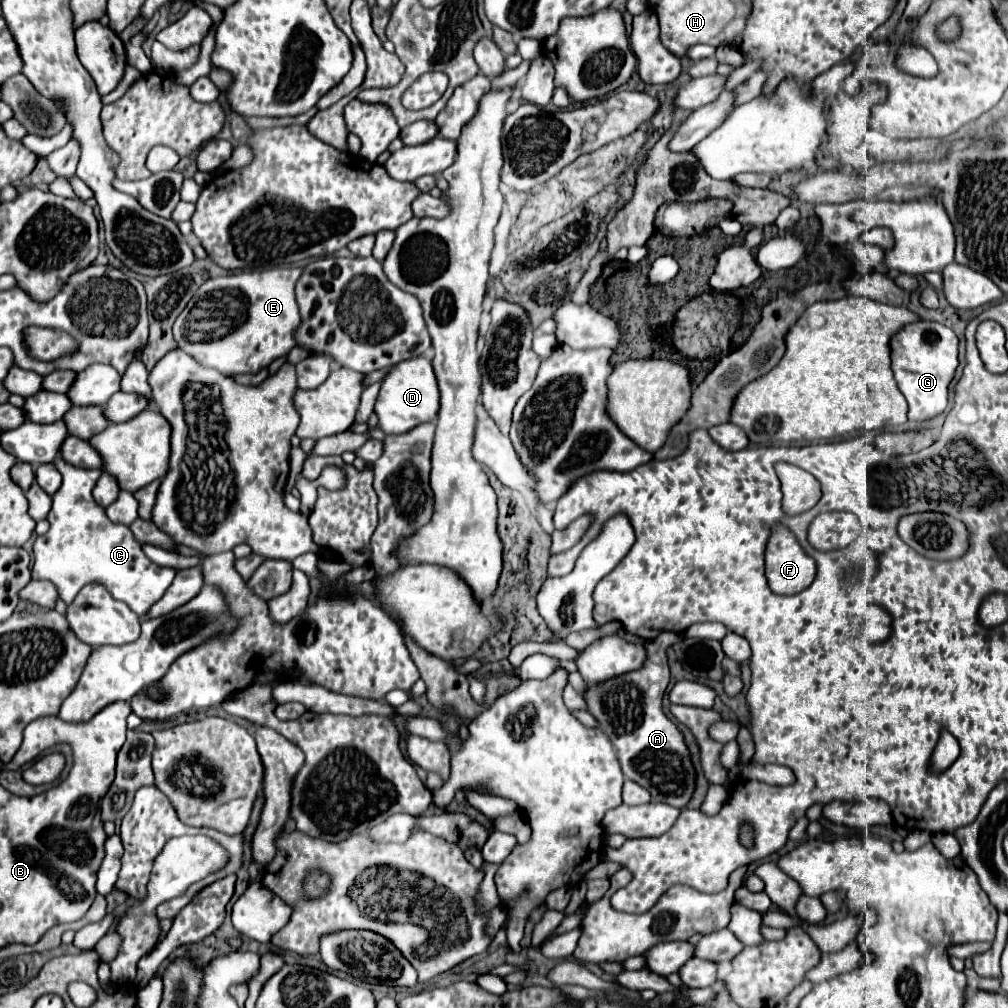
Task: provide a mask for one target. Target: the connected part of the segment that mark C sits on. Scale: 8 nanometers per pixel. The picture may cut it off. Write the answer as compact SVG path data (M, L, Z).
M54 460L54 464L62 474L62 486L52 496L52 510L48 514L50 530L34 542L32 578L50 580L58 588L66 606L72 604L74 596L86 582L98 582L116 600L128 604L128 608L140 618L146 616L148 608L158 602L172 584L176 572L150 562L130 528L110 522L102 506L92 500L92 488L102 474L100 470L72 468L64 460Z

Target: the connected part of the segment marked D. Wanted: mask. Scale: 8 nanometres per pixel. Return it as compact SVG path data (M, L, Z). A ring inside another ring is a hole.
M416 356L394 364L384 376L374 404L374 414L378 416L380 430L384 430L386 434L402 434L426 420L434 422L438 416L438 404L440 392L436 376L432 372L432 360L428 356Z

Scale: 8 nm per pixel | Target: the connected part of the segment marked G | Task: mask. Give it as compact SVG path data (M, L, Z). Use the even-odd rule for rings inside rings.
M918 320L902 326L890 340L892 372L910 406L910 420L928 420L948 404L948 384L958 366L958 338L940 322Z

